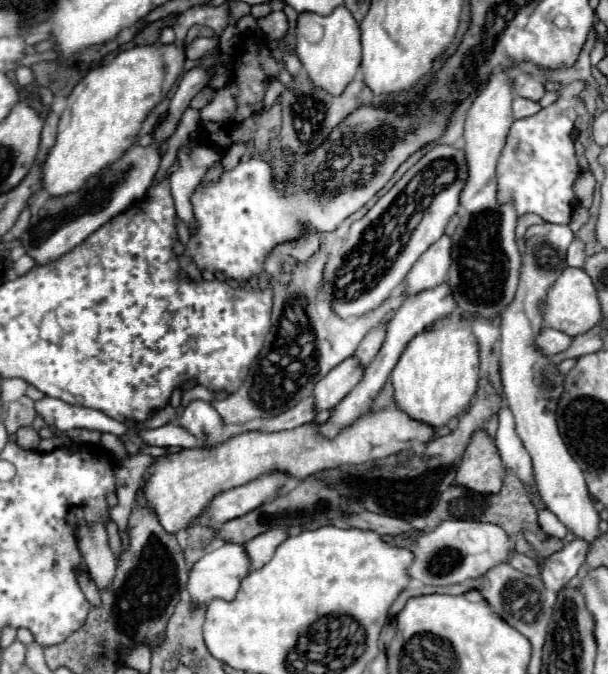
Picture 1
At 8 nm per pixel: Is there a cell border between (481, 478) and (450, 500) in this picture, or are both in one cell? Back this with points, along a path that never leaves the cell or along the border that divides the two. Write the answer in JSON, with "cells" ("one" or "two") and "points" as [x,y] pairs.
{"cells":"two","points":[[455,485],[461,486],[465,489],[470,489],[472,492],[477,492],[478,494],[496,495],[503,486],[503,477],[505,469]]}

